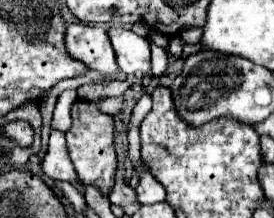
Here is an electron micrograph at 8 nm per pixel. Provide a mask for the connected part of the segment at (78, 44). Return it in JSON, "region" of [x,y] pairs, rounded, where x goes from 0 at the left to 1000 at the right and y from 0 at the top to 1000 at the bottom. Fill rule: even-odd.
{"region":[[[263,106],[241,133],[241,225],[255,261],[299,280],[321,317],[365,335],[431,326],[409,197],[387,133]]]}

